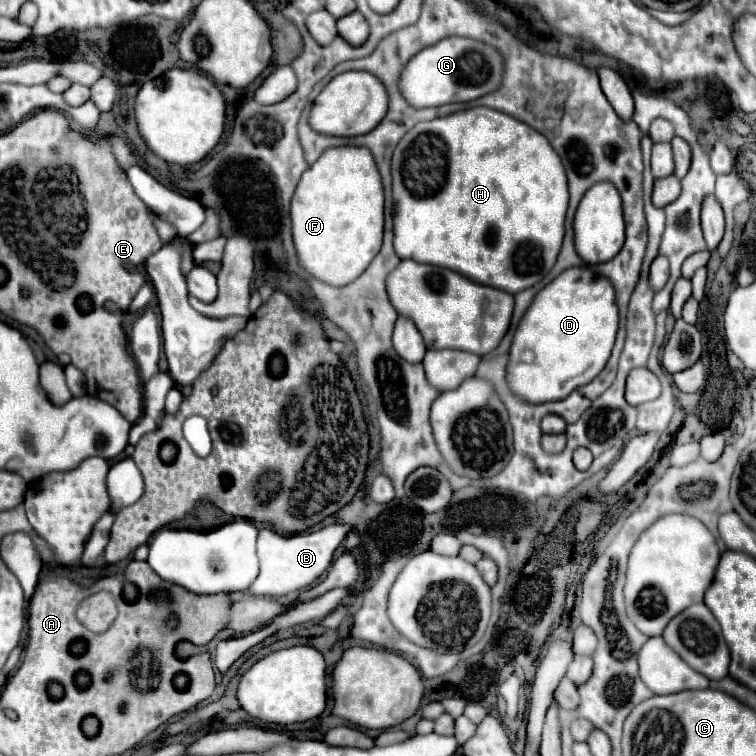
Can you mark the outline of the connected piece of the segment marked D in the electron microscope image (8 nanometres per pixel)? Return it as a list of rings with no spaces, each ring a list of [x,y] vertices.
[[[570,267],[562,271],[550,285],[546,285],[522,317],[508,363],[508,383],[512,391],[524,401],[546,403],[566,399],[574,389],[590,383],[608,363],[618,333],[618,305],[612,283],[604,275],[596,275],[590,267]]]

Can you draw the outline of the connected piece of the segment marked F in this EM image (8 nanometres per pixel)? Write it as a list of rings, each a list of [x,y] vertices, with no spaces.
[[[332,147],[308,167],[292,197],[292,235],[304,269],[342,287],[360,277],[378,255],[384,235],[384,185],[366,147]]]

